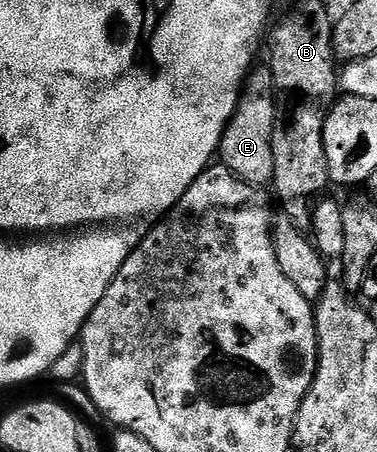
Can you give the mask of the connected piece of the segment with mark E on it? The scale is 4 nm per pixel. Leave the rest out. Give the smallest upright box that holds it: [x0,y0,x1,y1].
[219,66,279,186]

